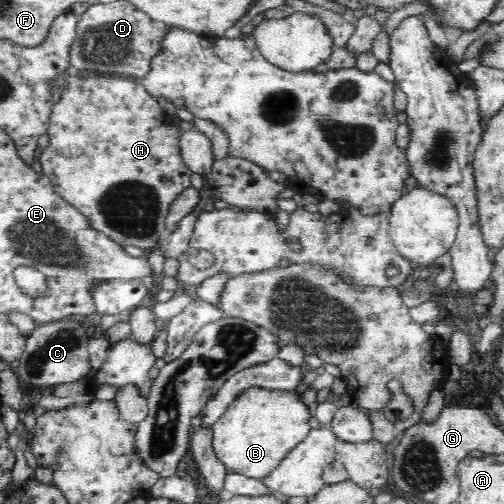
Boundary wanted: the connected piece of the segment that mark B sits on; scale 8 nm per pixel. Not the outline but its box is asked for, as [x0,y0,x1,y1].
[213,386,313,479]

